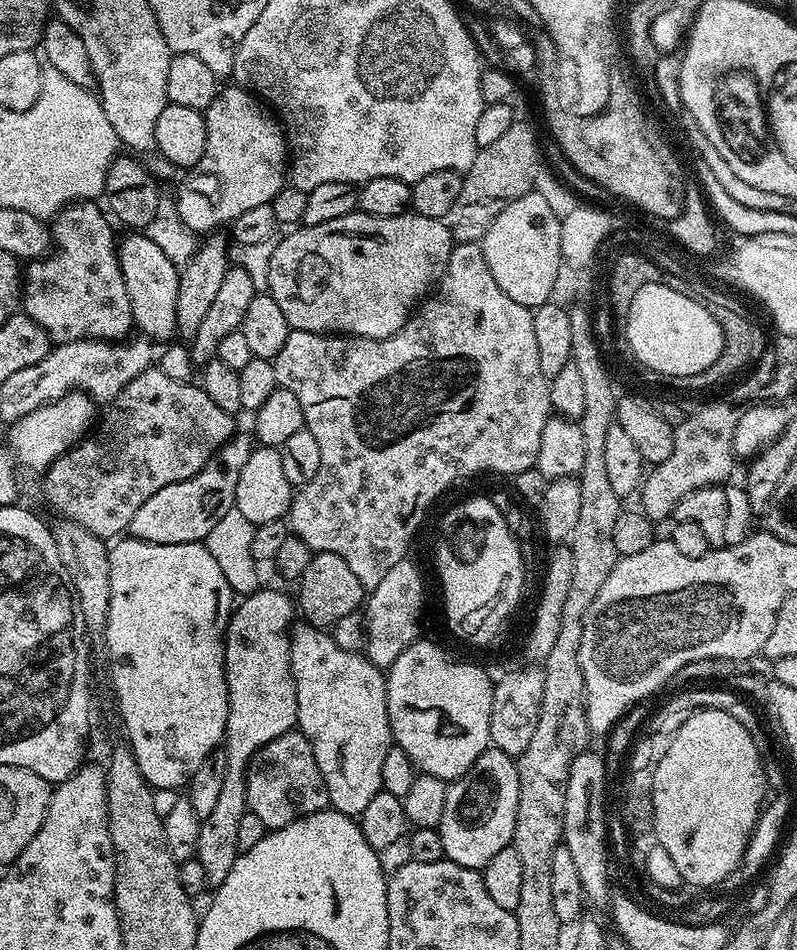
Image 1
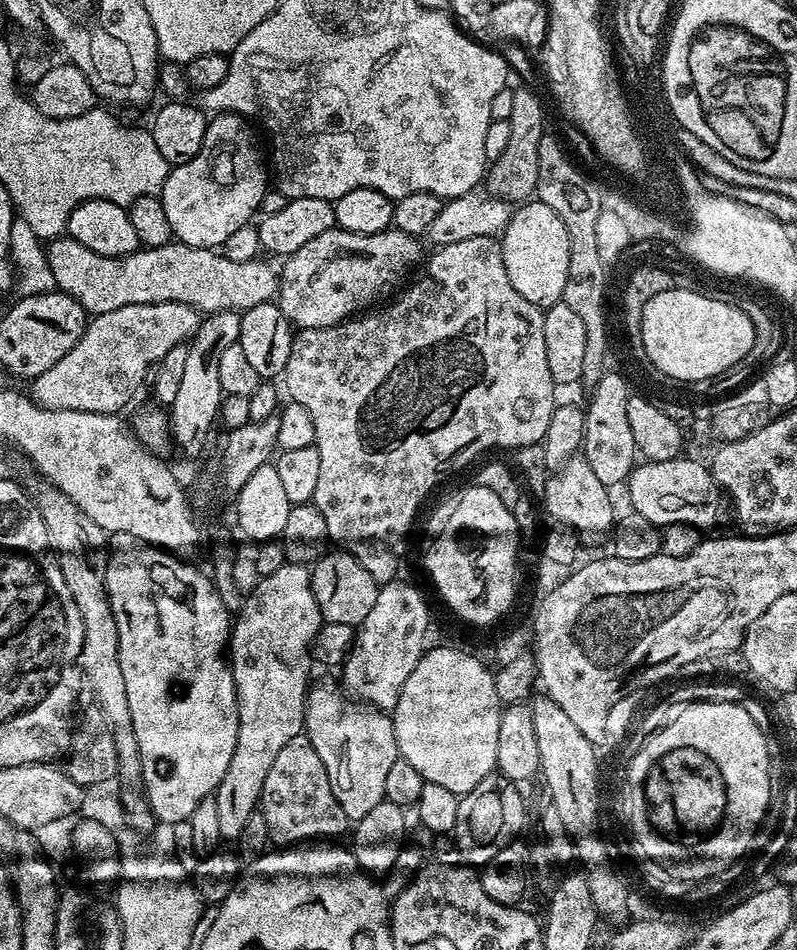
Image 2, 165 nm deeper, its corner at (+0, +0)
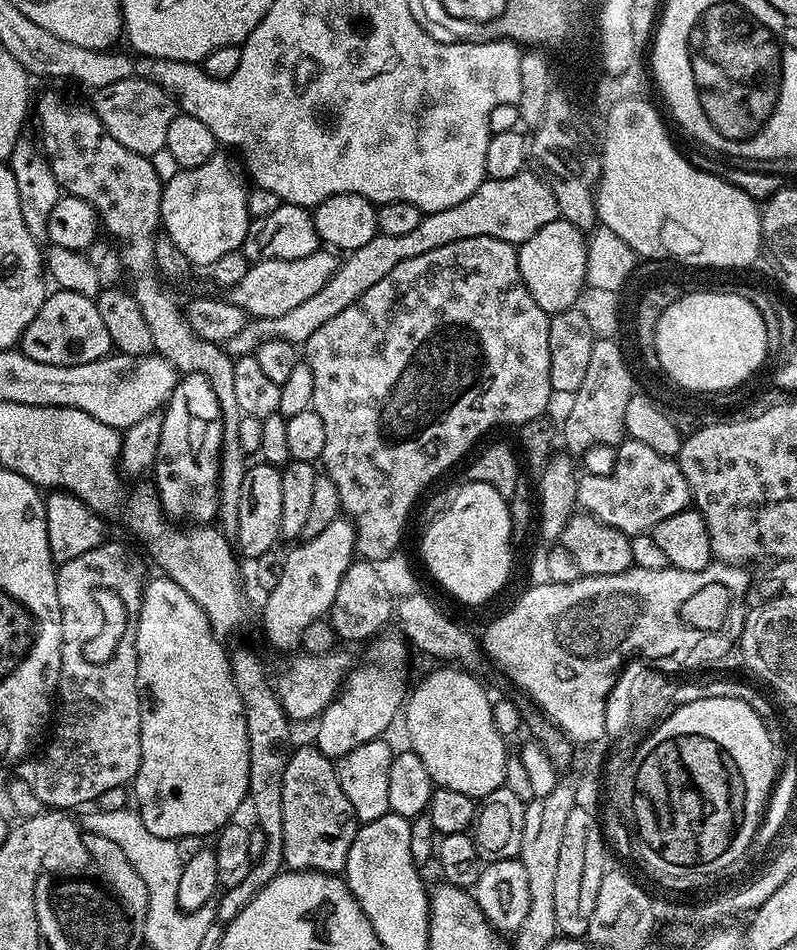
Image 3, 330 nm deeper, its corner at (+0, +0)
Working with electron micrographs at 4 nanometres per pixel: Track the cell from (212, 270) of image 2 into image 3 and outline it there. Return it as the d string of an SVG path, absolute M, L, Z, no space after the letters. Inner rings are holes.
M321 250L314 254L306 254L306 258L290 258L289 260L258 260L249 263L246 278L230 289L232 303L248 313L249 317L265 320L278 318L289 310L294 310L306 298L314 298L326 282L336 273L338 267L337 253L332 250Z

